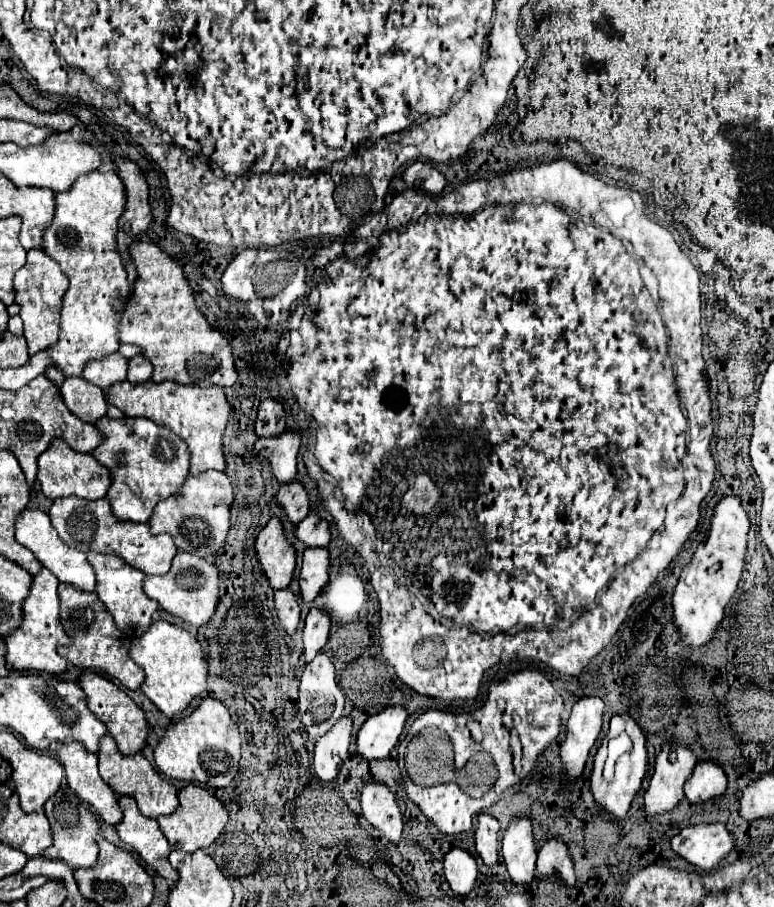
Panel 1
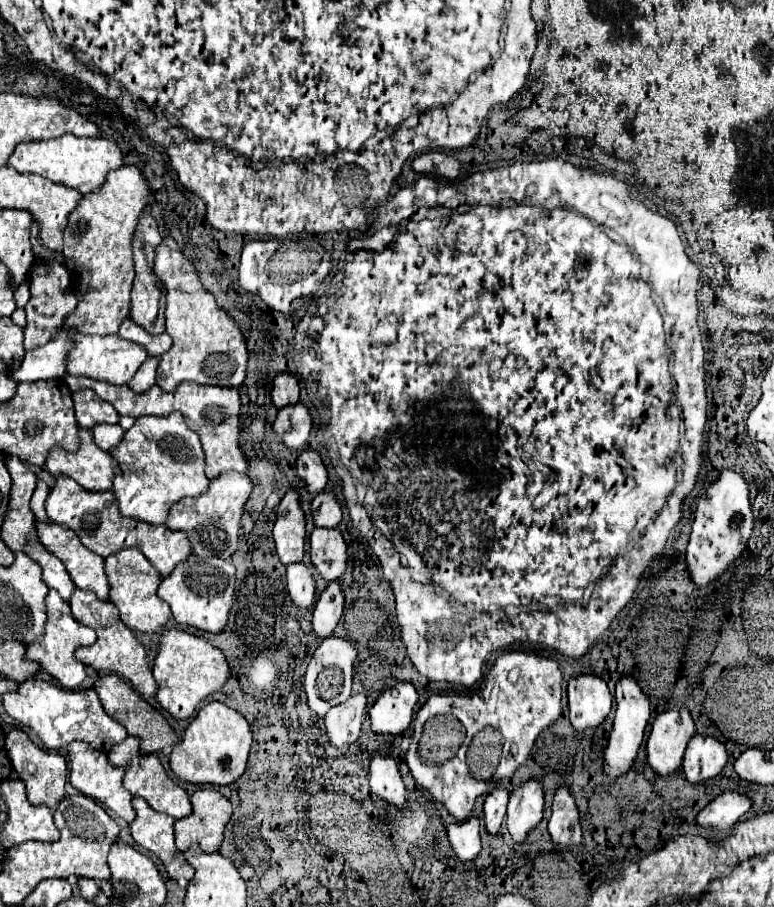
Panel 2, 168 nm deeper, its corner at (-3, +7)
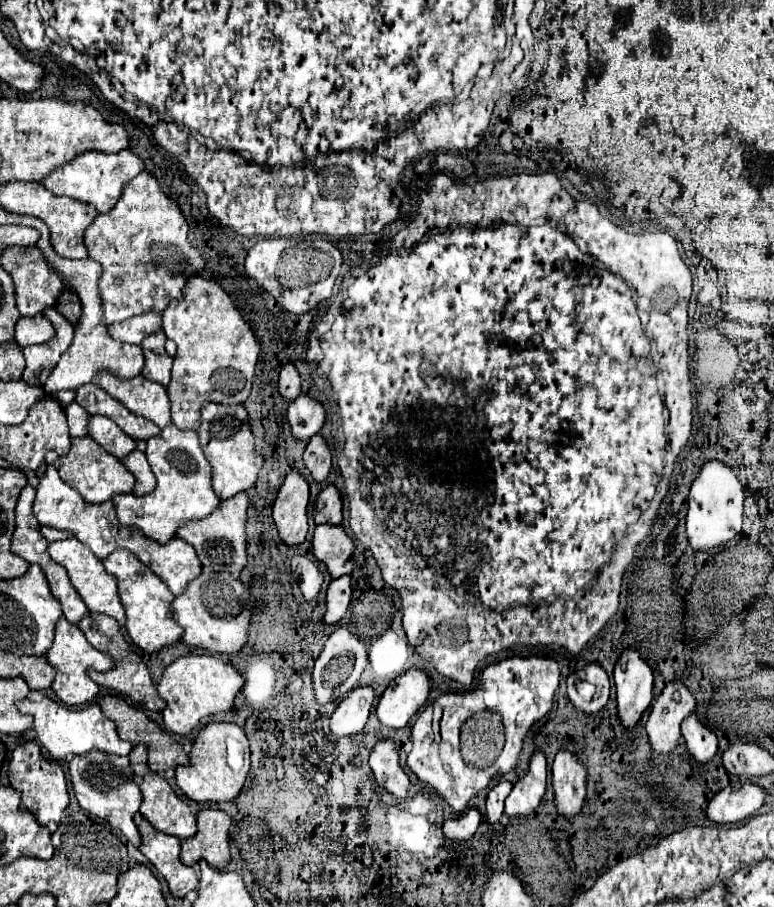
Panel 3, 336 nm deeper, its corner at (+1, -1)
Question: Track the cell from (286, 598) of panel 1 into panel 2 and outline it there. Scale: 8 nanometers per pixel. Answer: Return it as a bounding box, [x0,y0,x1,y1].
[287,562,315,608]

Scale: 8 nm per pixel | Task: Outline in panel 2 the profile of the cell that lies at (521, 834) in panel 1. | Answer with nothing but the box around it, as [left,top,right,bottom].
[507,778,543,842]

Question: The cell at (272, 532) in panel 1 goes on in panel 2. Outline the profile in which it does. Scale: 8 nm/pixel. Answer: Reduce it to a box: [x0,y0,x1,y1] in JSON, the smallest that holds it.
[273,490,305,566]

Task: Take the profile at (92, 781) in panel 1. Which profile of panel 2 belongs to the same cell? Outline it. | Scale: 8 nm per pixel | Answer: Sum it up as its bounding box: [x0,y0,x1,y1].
[67,742,135,822]

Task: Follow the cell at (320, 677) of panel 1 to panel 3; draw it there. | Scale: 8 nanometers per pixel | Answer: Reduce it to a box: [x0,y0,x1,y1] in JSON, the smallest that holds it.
[313,628,367,704]

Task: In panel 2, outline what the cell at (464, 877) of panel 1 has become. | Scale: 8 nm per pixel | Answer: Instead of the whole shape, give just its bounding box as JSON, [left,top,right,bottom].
[447,816,481,860]

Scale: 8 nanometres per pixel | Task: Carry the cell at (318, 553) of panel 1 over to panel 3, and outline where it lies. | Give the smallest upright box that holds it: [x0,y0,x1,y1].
[313,526,355,578]

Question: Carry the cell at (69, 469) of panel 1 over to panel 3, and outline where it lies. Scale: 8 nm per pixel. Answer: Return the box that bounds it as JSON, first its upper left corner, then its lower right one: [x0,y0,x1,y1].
[45,438,135,502]

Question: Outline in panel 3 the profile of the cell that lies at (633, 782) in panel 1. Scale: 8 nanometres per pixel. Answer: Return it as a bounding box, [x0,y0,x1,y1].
[615,650,653,730]

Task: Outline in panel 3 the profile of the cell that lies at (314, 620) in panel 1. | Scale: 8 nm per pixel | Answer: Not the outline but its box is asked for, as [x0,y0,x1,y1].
[323,576,351,626]

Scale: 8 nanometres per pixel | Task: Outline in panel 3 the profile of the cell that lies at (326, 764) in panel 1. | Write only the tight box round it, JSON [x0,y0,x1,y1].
[331,686,375,738]

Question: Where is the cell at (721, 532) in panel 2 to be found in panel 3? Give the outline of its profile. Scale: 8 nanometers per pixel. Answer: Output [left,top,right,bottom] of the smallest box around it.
[687,462,743,552]

